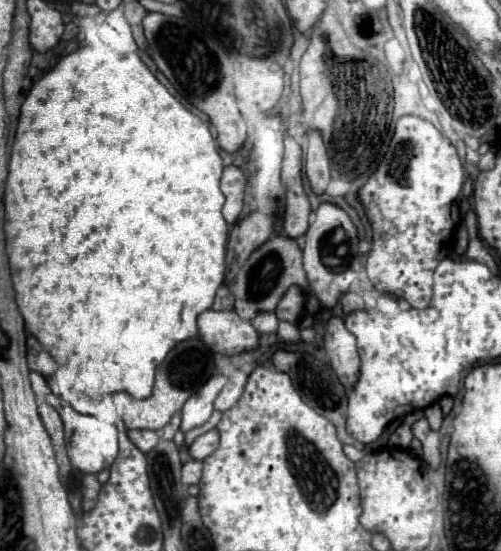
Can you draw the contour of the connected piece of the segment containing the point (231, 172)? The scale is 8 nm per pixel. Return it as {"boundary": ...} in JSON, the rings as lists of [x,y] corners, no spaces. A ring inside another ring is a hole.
{"boundary":[[[227,166],[223,170],[223,176],[221,176],[221,190],[227,198],[225,206],[223,206],[223,216],[227,220],[227,224],[235,224],[239,214],[241,214],[241,208],[243,208],[243,192],[245,192],[245,186],[247,186],[247,178],[245,174],[241,172],[241,168],[237,166]]]}

